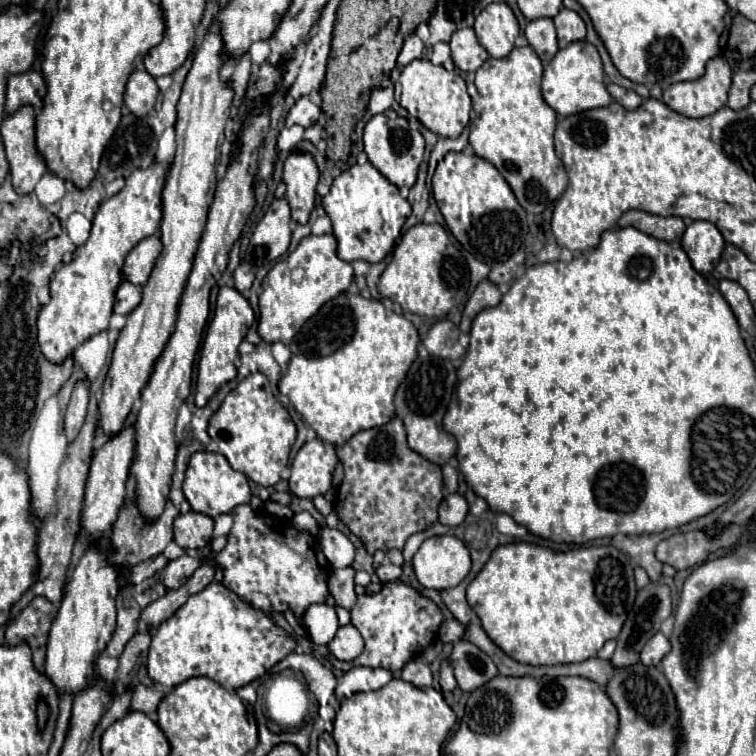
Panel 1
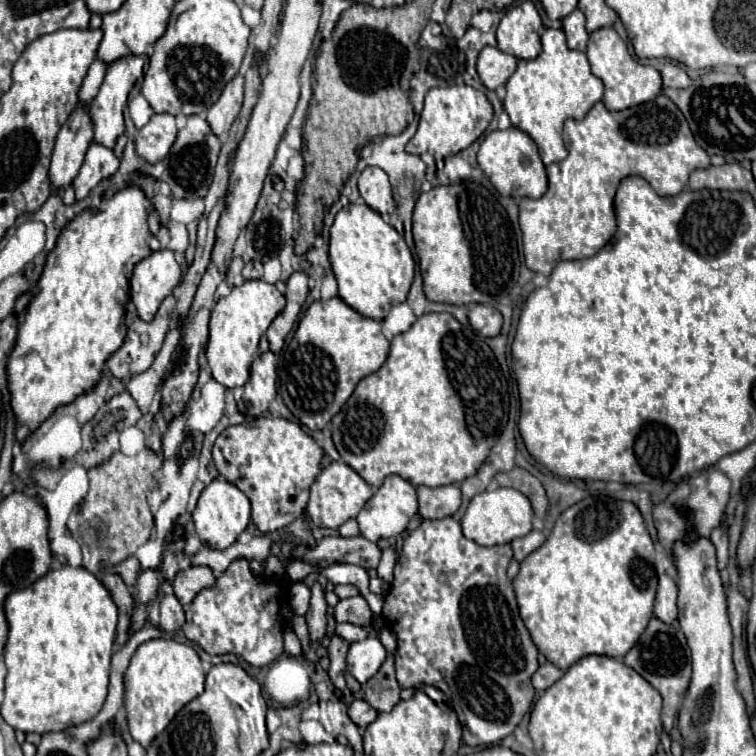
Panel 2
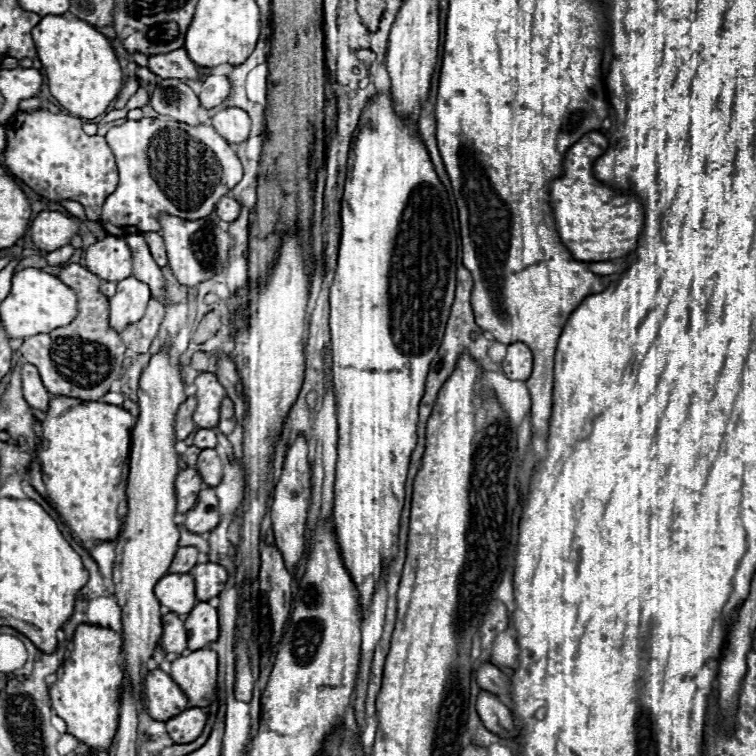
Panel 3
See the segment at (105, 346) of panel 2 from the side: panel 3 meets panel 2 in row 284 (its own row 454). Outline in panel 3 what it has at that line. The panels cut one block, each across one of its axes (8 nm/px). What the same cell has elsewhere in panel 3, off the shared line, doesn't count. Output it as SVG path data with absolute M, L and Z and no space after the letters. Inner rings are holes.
M50 396L46 418L42 420L42 444L38 450L38 462L42 466L44 484L50 500L56 504L58 514L66 520L72 532L78 534L86 548L100 544L98 540L114 540L126 516L126 474L130 456L130 432L136 418L120 408L106 402L76 400L70 396Z

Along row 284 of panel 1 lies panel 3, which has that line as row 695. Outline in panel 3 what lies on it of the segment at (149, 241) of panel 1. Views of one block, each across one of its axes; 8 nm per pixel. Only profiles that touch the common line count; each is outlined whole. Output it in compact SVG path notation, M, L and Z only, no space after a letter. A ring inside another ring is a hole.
M170 348L160 350L142 370L138 384L140 416L132 428L132 450L130 450L130 474L128 474L128 514L124 528L118 536L116 546L116 600L122 608L124 628L124 670L132 680L136 696L144 702L140 664L150 660L160 636L160 602L154 596L156 582L168 572L172 556L178 548L178 526L174 524L176 496L174 480L178 470L178 454L174 450L174 418L178 406L186 400L184 382L180 374L180 360L172 360Z

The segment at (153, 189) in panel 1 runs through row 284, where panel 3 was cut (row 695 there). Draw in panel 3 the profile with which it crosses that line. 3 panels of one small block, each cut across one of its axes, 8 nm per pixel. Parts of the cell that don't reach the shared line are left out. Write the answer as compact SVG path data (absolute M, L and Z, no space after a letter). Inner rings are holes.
M80 624L74 632L74 648L64 662L62 676L50 686L52 708L68 724L68 734L76 736L90 748L106 750L112 744L118 726L118 696L124 672L118 656L122 652L122 636L110 628Z

